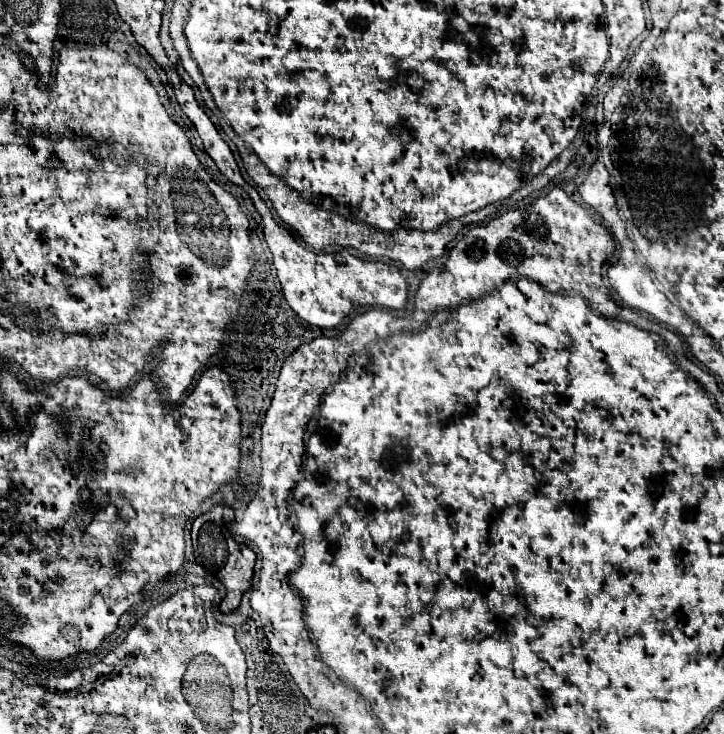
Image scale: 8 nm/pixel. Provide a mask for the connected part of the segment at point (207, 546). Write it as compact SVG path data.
M218 505L210 513L196 517L194 525L192 525L194 557L208 573L212 573L216 579L220 579L228 591L244 593L252 587L256 555L250 549L238 549L238 543L232 539L230 529L228 529L228 525L232 521L234 521L234 511L226 505Z

